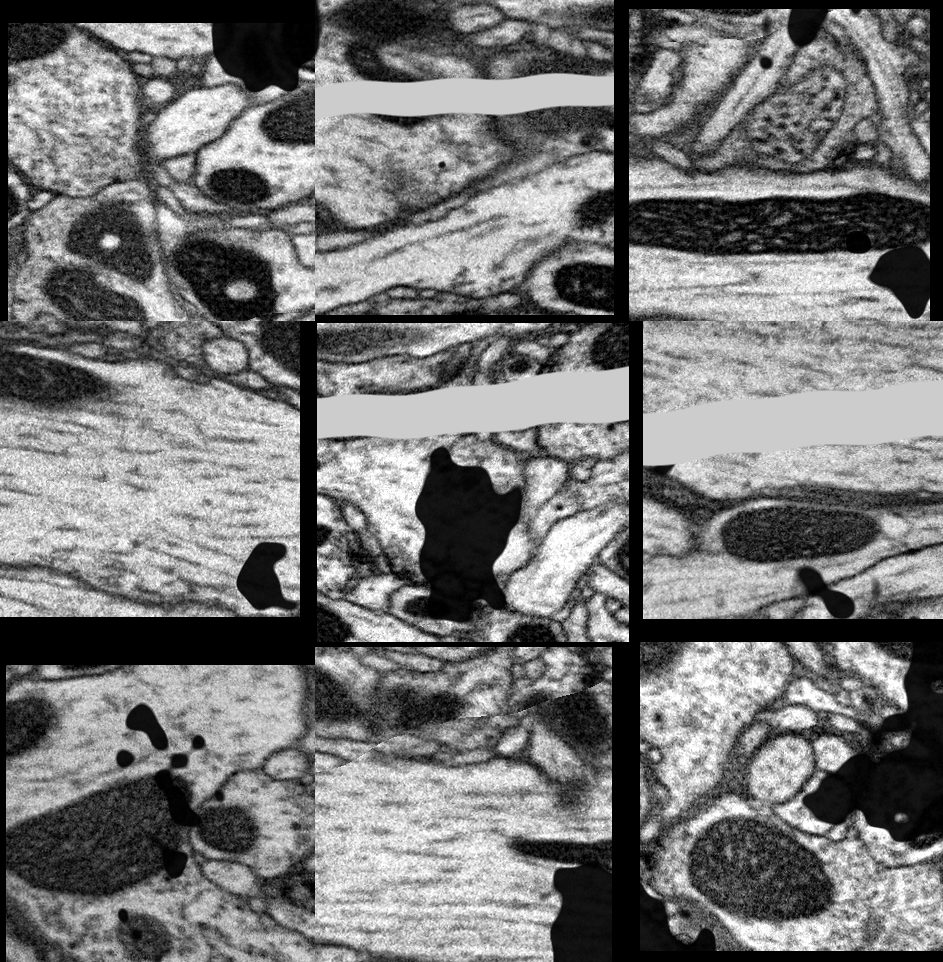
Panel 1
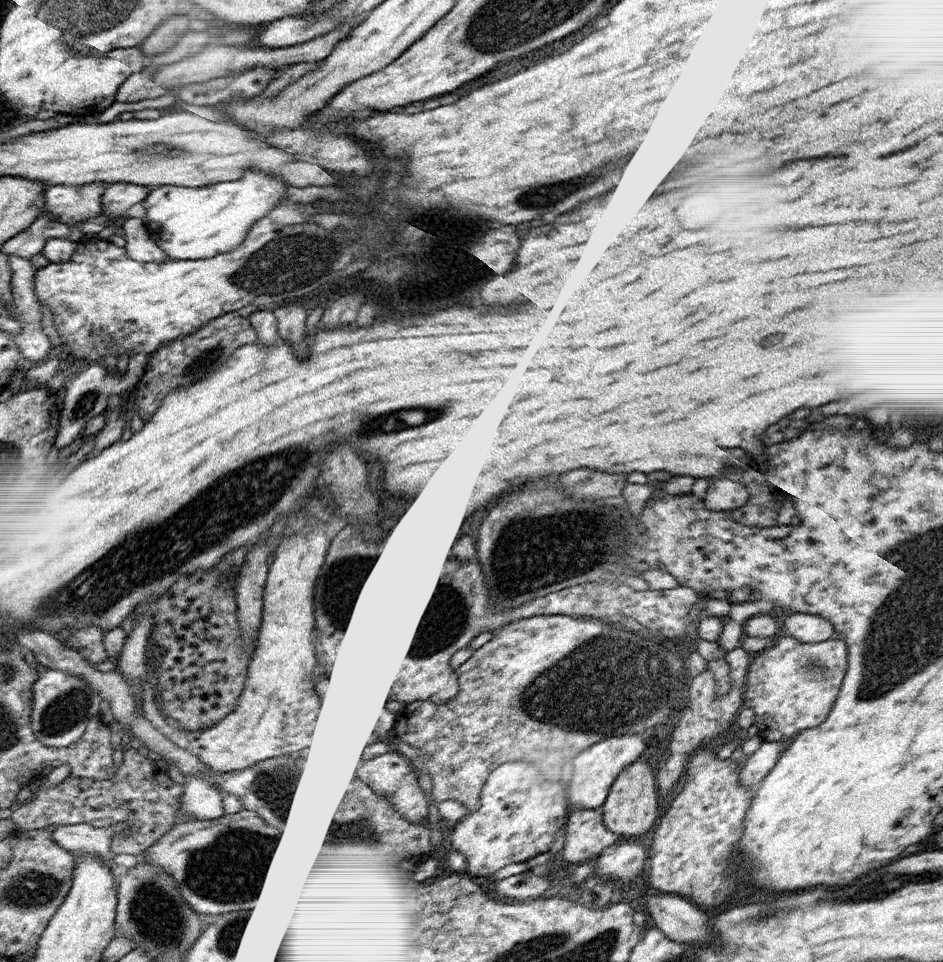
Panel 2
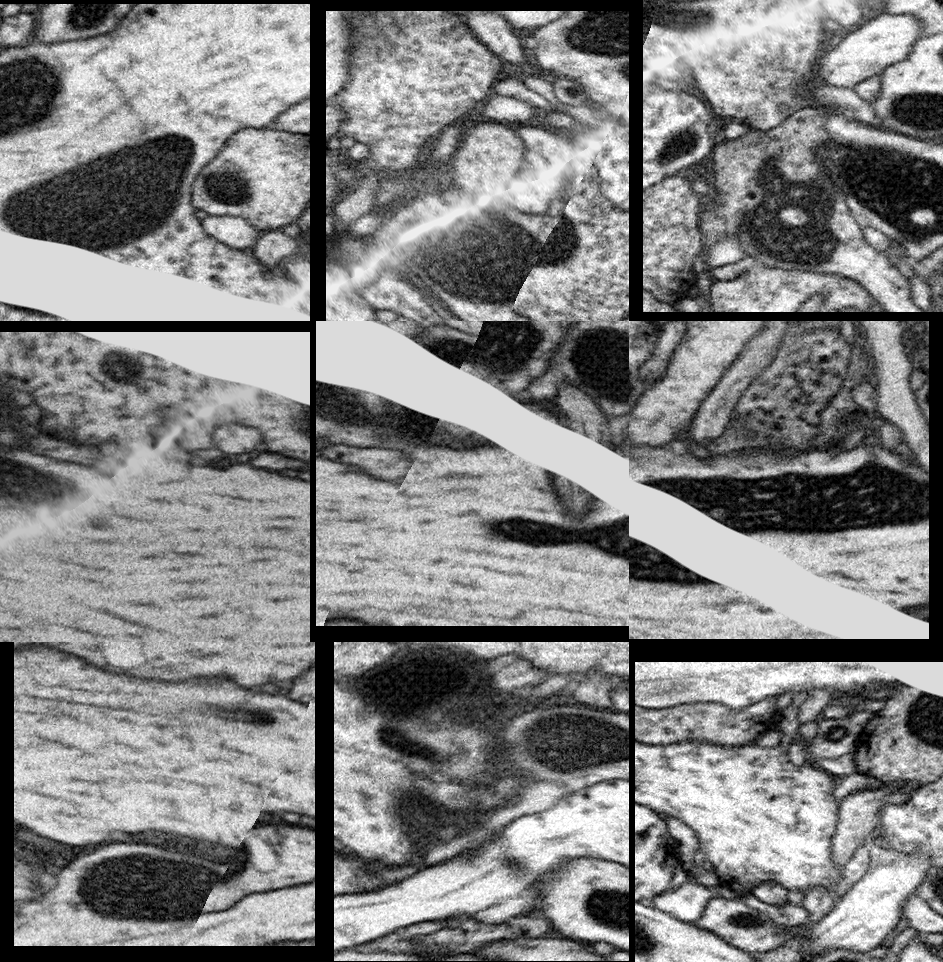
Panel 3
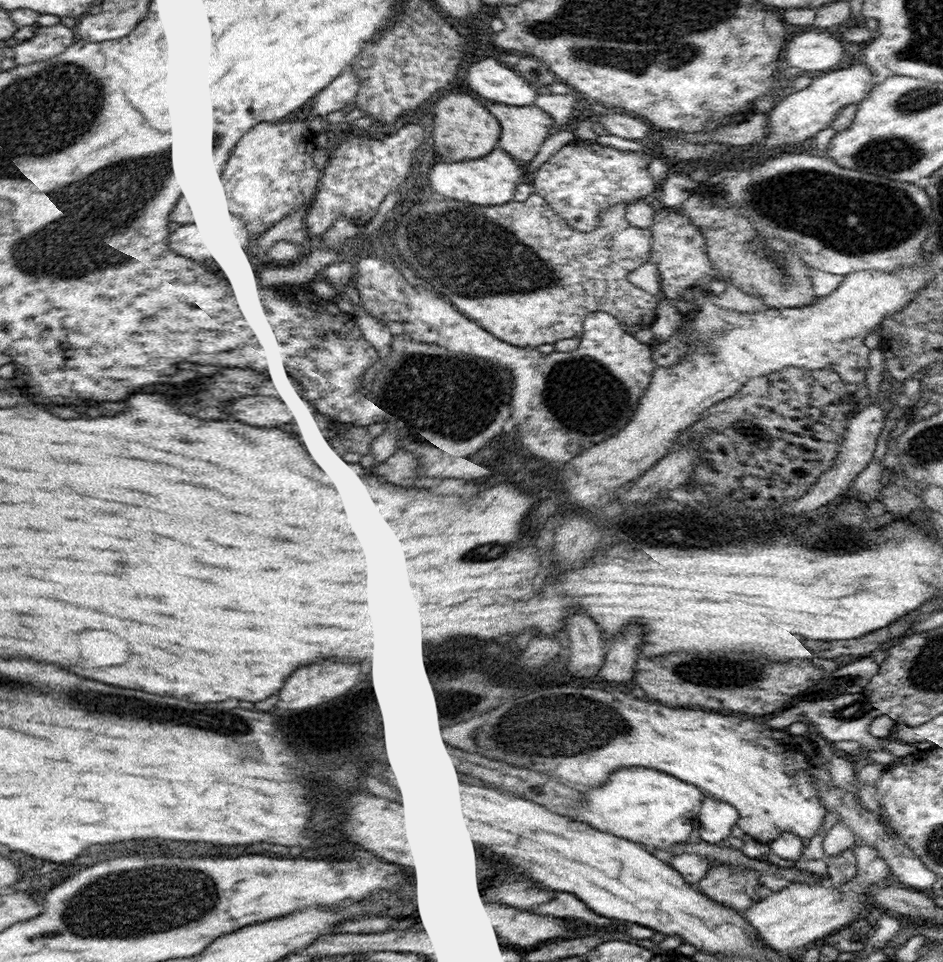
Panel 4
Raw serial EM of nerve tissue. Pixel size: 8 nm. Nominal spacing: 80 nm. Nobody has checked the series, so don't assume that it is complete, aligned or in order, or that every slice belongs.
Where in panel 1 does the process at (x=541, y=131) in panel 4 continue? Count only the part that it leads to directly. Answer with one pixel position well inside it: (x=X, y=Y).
(x=833, y=754)

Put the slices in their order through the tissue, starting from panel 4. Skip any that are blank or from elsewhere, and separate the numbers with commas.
4, 2, 3, 1

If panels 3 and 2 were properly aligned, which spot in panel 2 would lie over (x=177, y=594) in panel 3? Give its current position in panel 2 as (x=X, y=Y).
(x=669, y=311)

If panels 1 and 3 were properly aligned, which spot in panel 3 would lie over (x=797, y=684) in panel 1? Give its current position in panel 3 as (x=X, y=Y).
(x=502, y=82)

